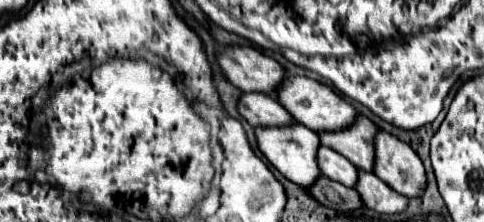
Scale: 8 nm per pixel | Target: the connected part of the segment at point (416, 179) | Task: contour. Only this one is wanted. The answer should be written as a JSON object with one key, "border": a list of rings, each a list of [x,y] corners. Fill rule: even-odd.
{"border":[[[379,131],[375,137],[375,175],[409,199],[419,199],[427,187],[419,155],[385,131]]]}

